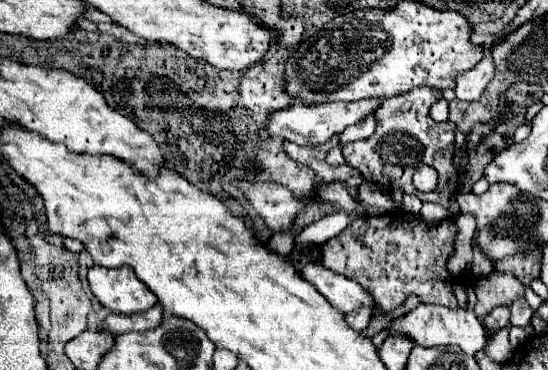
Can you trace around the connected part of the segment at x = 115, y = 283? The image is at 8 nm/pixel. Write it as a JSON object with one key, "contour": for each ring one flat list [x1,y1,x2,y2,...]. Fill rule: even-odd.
{"contour":[[93,265,87,273,87,281,99,303,113,313,141,313,155,305,155,295,147,291,145,283,139,281,127,265,119,269]]}

